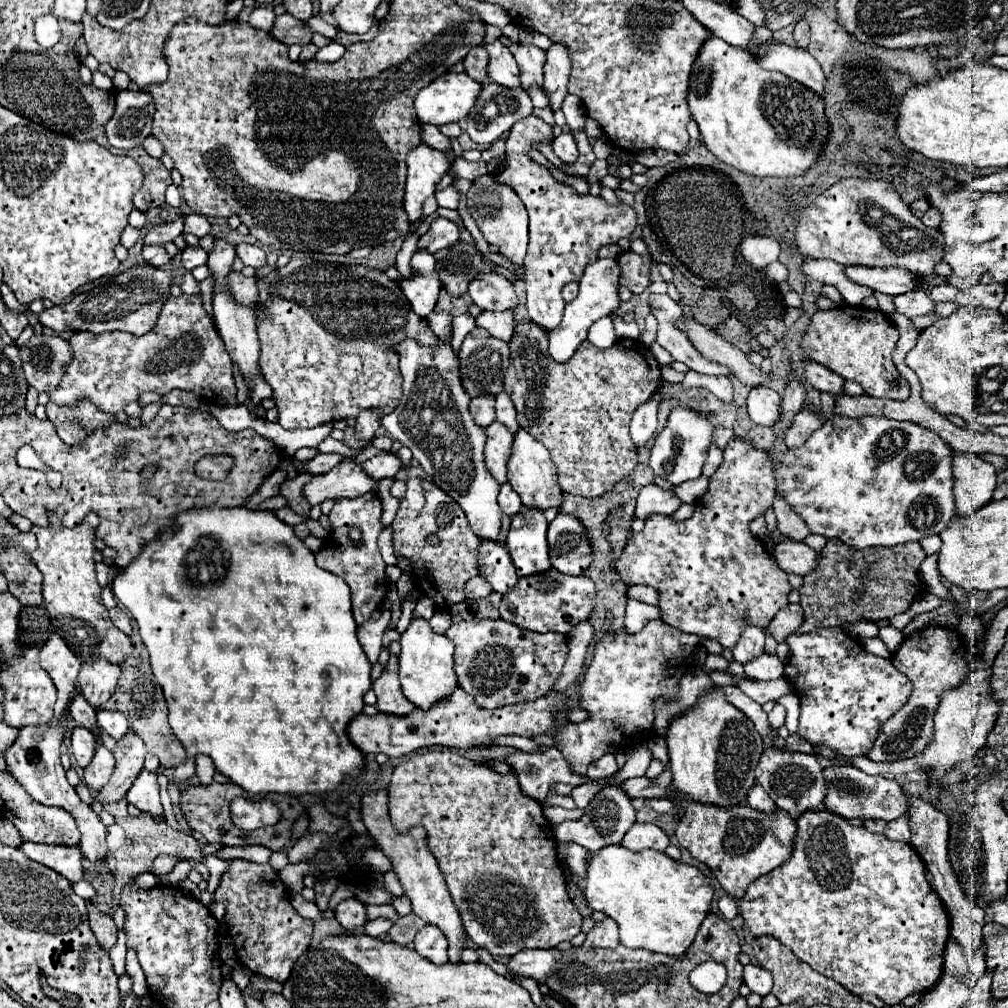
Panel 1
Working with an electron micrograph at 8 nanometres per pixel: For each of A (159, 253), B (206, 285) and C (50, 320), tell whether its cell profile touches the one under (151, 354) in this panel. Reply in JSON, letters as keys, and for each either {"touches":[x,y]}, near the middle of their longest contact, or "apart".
{"A":"apart","B":{"touches":[203,306]},"C":{"touches":[124,330]}}

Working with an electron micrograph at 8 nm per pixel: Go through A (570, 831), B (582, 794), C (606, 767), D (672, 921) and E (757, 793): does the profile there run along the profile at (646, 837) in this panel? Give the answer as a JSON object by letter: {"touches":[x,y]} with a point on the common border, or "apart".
{"A":{"touches":[627,830]},"B":"apart","C":"apart","D":{"touches":[640,850]},"E":"apart"}

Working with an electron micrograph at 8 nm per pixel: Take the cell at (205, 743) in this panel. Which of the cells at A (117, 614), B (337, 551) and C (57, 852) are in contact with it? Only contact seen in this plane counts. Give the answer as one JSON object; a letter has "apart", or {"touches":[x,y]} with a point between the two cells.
{"A":{"touches":[125,610]},"B":{"touches":[345,582]},"C":"apart"}

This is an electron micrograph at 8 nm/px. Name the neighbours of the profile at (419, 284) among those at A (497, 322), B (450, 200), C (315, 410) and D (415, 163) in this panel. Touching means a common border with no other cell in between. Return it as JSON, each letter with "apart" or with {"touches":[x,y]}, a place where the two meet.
{"A":"apart","B":"apart","C":{"touches":[409,302]},"D":"apart"}

